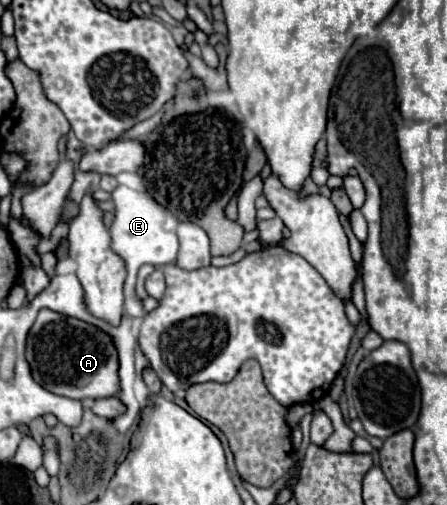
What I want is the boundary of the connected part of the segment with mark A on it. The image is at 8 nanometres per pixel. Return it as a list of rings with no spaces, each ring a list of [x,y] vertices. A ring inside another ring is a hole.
[[[41,309],[27,337],[25,357],[31,367],[33,379],[55,395],[81,401],[111,397],[119,393],[117,351],[111,343],[111,337],[85,321],[65,317],[51,309]]]

